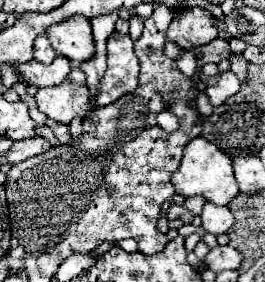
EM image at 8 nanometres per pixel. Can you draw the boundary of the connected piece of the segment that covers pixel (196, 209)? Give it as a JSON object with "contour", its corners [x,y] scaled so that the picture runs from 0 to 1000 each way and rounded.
{"contour":[[[717,695],[717,702],[702,702],[702,709],[694,709],[694,723],[687,723],[687,730],[694,730],[702,745],[717,745],[732,766],[747,766],[747,759],[762,752],[770,716],[777,716],[777,709],[770,709],[762,695]]]}

